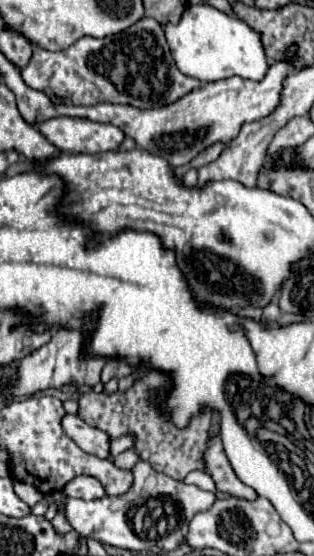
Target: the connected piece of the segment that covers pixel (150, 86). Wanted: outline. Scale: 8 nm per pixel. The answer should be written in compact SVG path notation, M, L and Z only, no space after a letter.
M141 18L125 32L101 40L85 36L69 48L57 52L35 46L29 64L19 72L29 88L47 94L55 104L73 106L111 102L135 108L155 108L171 104L173 100L185 96L185 92L201 86L197 78L179 72L165 42L163 26L153 18Z

